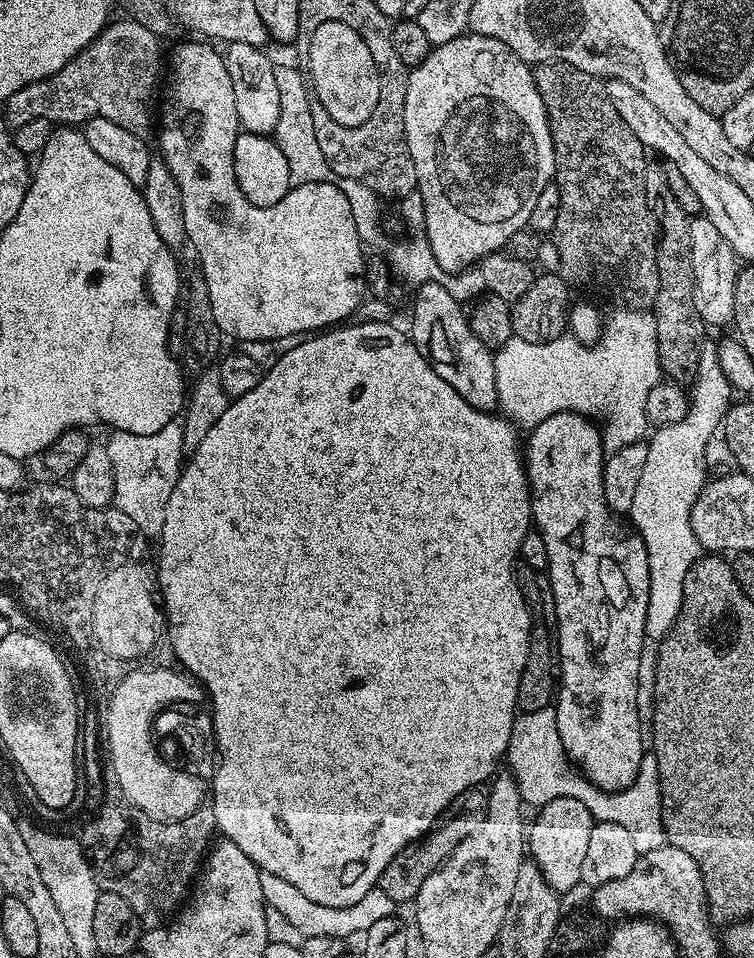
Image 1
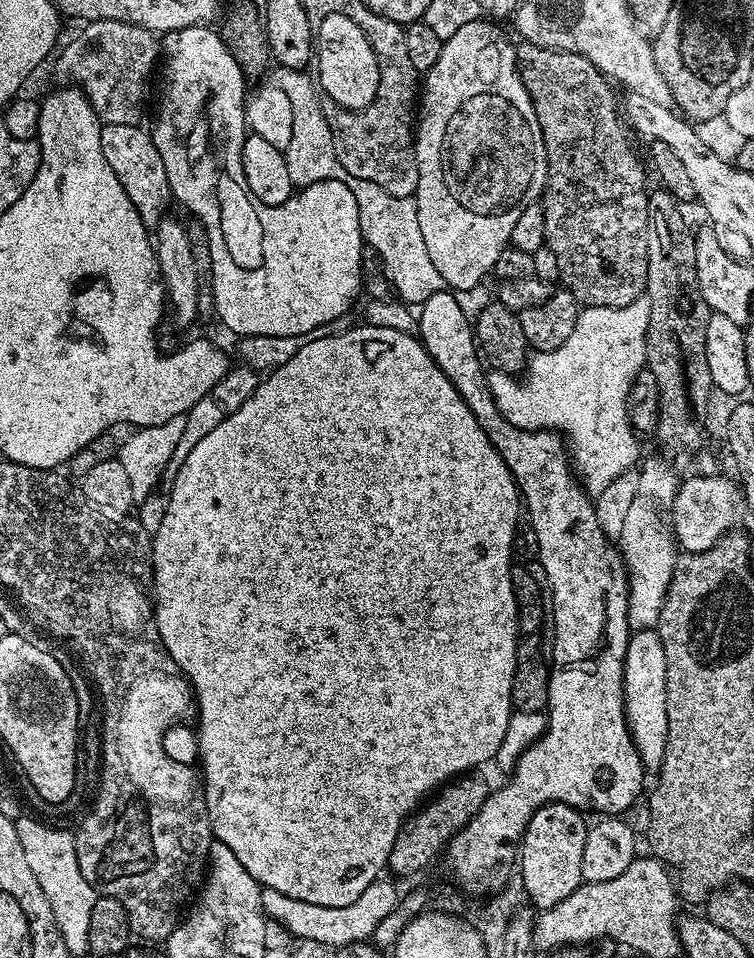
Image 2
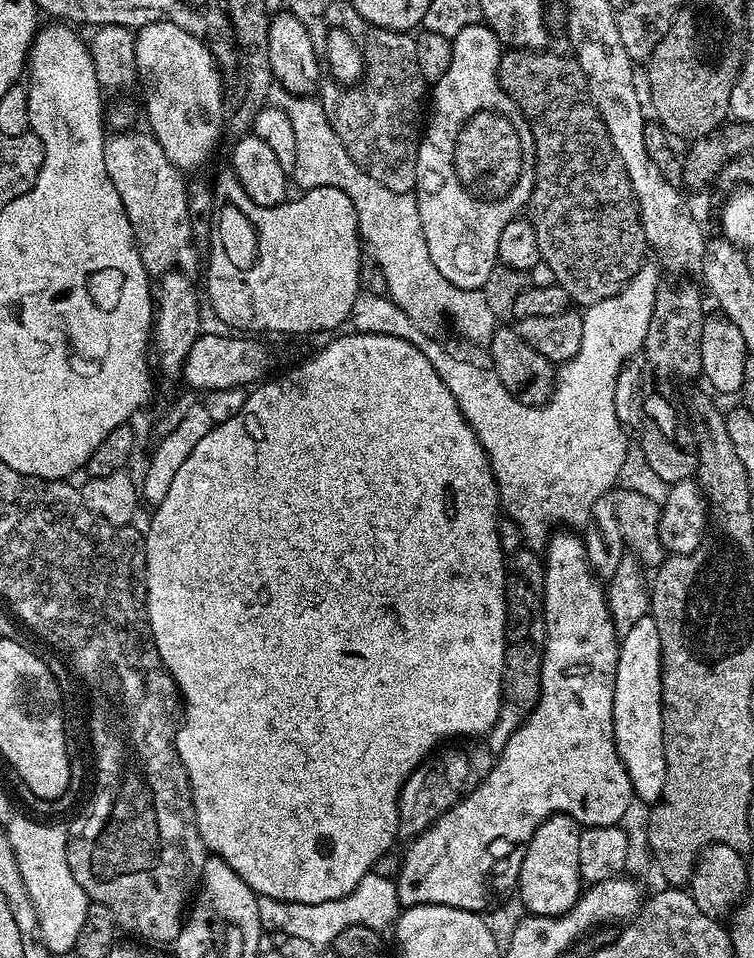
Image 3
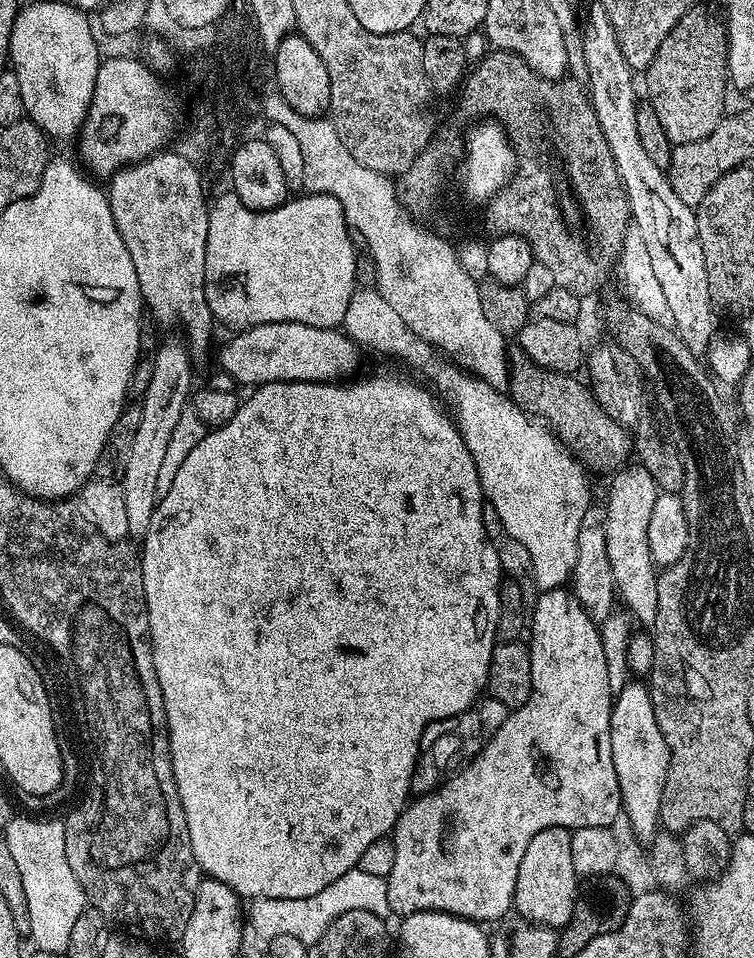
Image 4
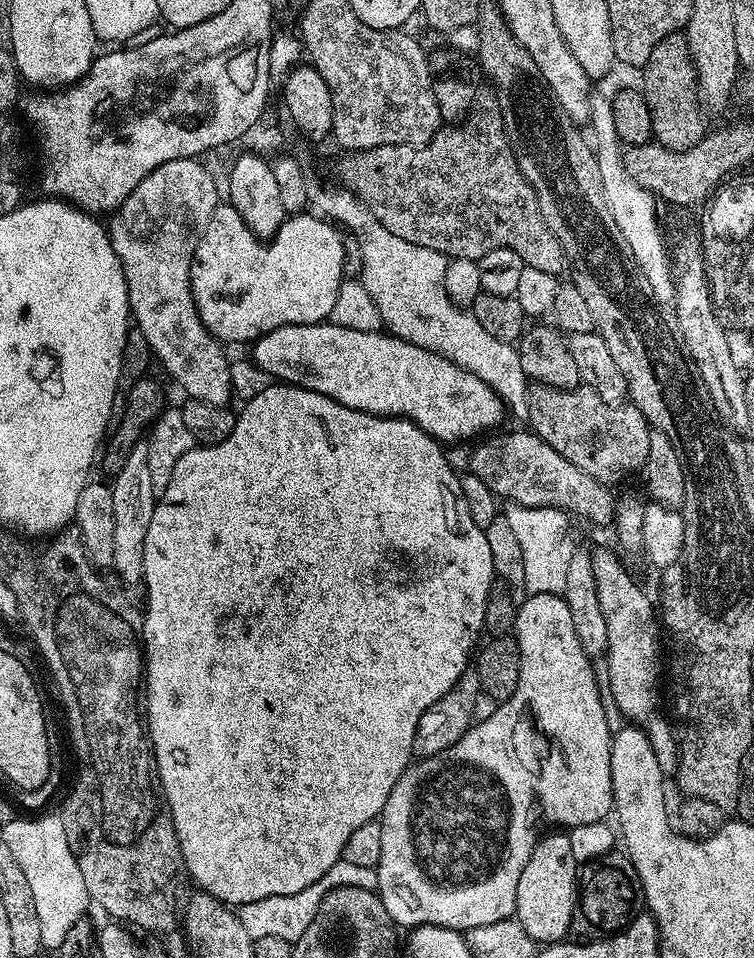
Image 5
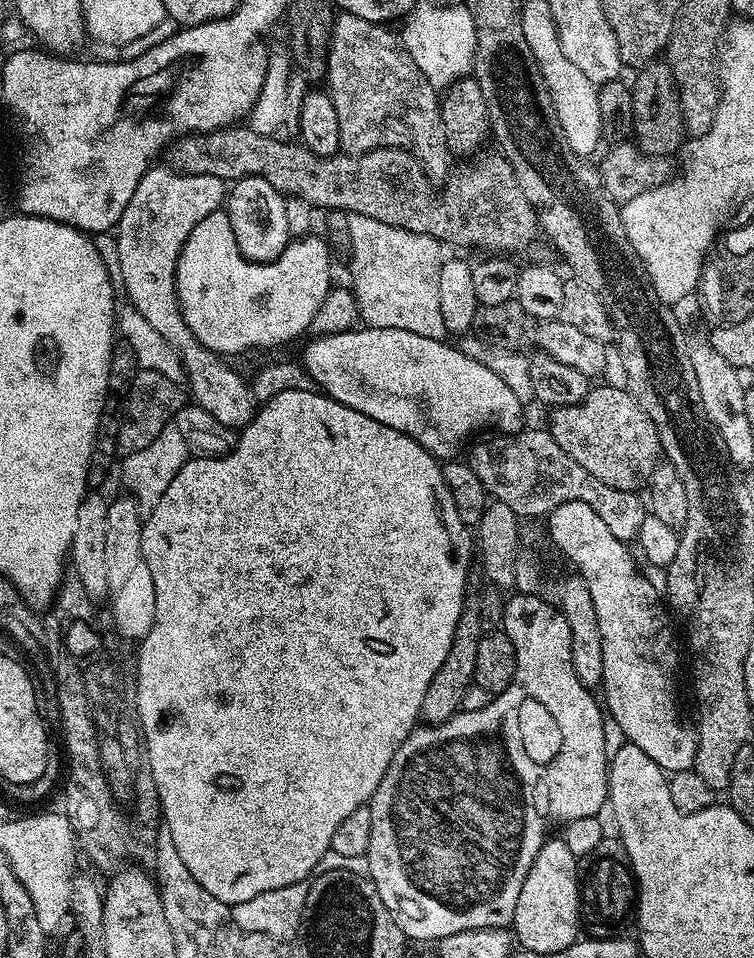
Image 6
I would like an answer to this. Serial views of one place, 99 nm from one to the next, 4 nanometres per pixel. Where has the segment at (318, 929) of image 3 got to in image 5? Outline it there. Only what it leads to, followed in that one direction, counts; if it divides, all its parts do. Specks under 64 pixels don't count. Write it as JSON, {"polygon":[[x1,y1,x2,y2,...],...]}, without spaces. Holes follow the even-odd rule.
{"polygon":[[341,858,337,864,330,866,330,870,326,870,322,878,318,878,318,882,314,882,314,886,306,886,306,890,298,890,298,894,278,894,274,898,258,898,258,902,239,905,238,915,246,934,250,934,253,941,258,938,286,938,294,942,302,938,310,922,314,922,314,914,318,914,318,906,325,894,332,888,346,886,375,889,375,868,353,866]]}

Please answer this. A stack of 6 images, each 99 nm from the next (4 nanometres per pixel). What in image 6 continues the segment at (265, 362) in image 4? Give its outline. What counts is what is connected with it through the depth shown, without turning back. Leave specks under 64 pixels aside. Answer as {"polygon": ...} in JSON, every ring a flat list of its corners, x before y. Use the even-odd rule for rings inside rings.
{"polygon":[[367,326,349,331,346,339,348,348,305,354,302,365,313,385,342,406,350,406,366,414,366,418,374,418,374,422,382,422,414,438,431,456,455,457,456,451,464,443,467,445,479,428,497,428,495,431,500,434,525,431,526,405,517,398,514,390,510,390,510,386,506,386,506,382,502,382,502,378,498,378,498,374,494,374,494,370,490,370,490,366,470,358,455,343,448,344,447,339,422,338,422,334,410,334,410,330]]}

